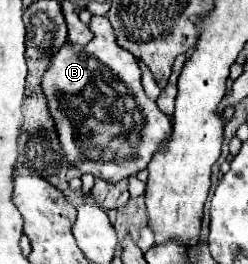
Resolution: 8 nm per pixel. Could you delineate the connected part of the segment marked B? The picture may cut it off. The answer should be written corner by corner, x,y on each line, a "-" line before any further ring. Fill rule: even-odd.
93,16
89,22
93,40
85,46
65,42
49,62
49,68
41,76
41,90
45,94
49,114
55,122
59,144
69,160
81,172
89,172
95,178
117,184
147,168
153,154
163,150
171,136
171,120
157,108
153,100
147,98
141,86
141,68
137,58
127,50
117,46
111,22
107,16

